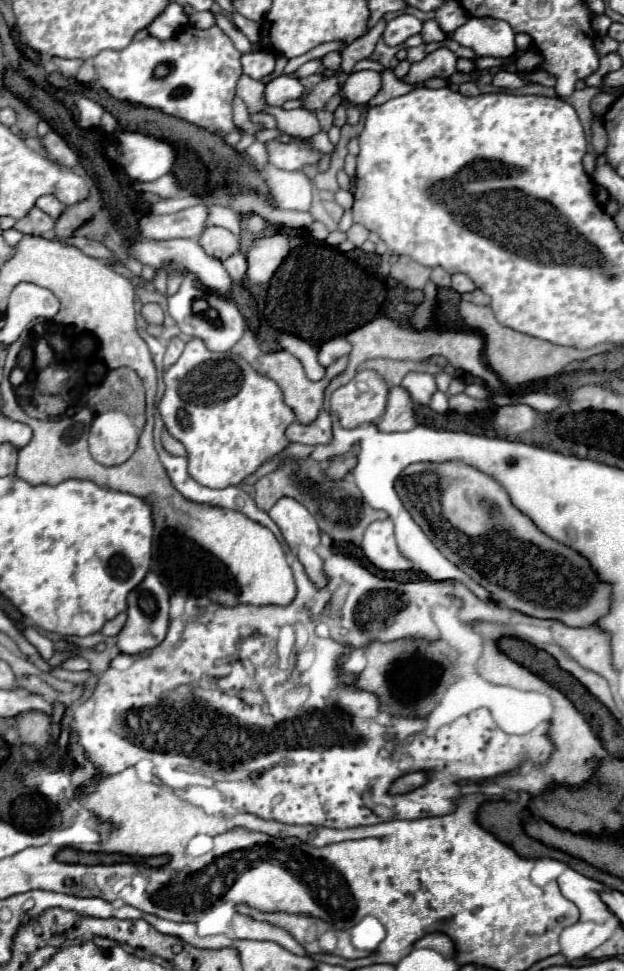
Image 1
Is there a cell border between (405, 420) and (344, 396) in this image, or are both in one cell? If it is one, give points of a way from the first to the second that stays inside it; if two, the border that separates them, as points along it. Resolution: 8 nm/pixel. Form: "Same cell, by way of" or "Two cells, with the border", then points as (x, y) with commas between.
Two cells, with the border (374, 423), (377, 422), (378, 418), (381, 418), (381, 415), (385, 412), (390, 388)

